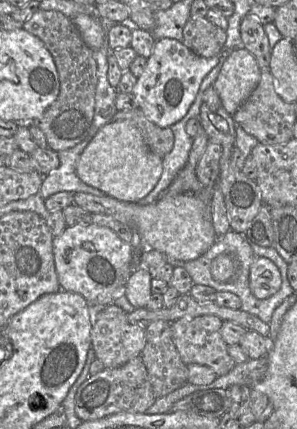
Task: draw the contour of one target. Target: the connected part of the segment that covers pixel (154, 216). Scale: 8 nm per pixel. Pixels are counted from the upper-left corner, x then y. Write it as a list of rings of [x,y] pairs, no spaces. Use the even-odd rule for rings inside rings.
[[[75,192],[73,204],[91,213],[110,215],[127,225],[140,237],[143,252],[146,247],[152,247],[167,258],[188,262],[205,254],[216,241],[211,207],[193,193],[164,193],[155,202],[141,205],[120,201],[108,195],[96,196],[85,192]]]

